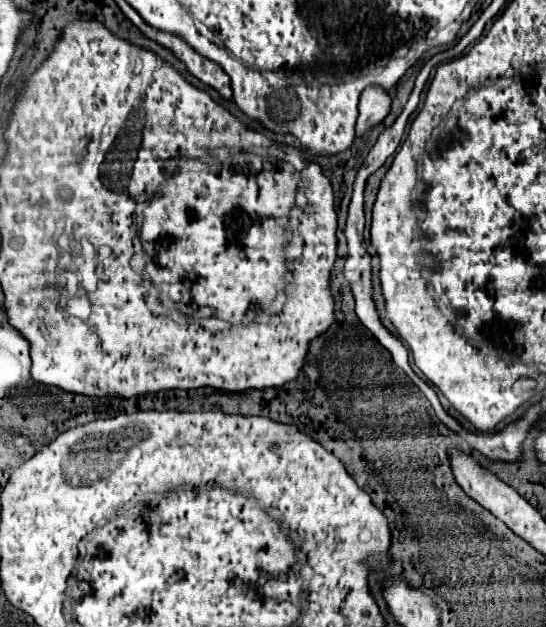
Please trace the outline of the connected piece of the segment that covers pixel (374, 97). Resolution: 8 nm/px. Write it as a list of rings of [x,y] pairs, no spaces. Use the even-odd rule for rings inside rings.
[[[368,87],[360,95],[360,117],[356,123],[356,135],[362,137],[368,129],[382,123],[382,119],[390,113],[390,97],[380,87]]]

